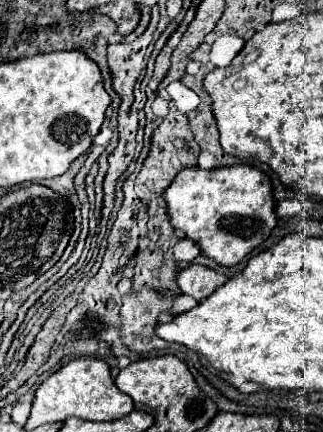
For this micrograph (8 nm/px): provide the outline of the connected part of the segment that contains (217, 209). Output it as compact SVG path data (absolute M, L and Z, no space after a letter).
M248 164L214 170L186 168L166 188L164 200L172 226L198 242L202 252L218 264L240 264L244 256L268 240L278 224L272 182L260 168Z

